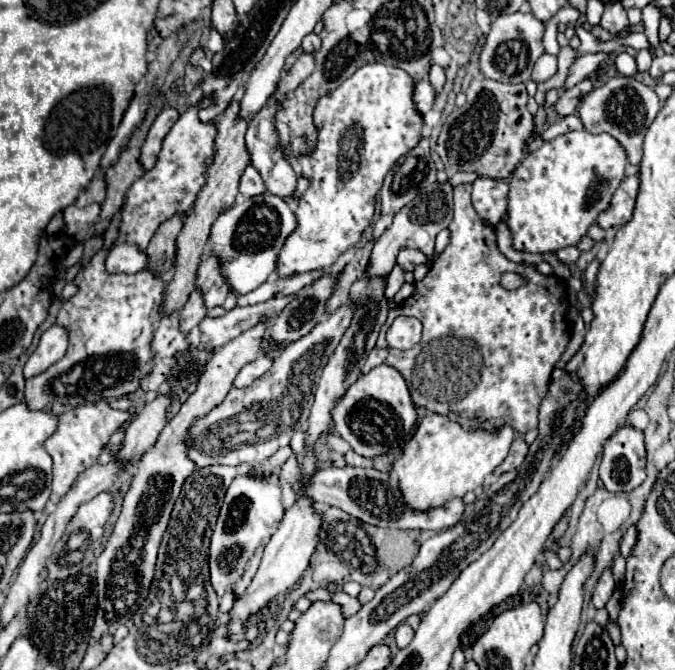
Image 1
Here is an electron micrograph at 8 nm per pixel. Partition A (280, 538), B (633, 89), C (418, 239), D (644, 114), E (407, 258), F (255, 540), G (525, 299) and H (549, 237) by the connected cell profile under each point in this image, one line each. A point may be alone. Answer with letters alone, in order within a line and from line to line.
A
B D
C
E
F
G
H

